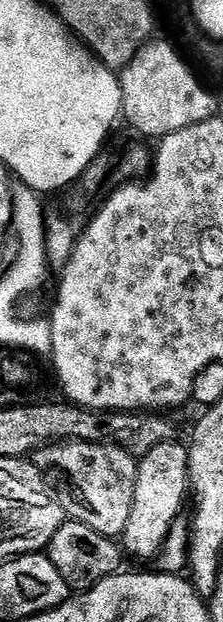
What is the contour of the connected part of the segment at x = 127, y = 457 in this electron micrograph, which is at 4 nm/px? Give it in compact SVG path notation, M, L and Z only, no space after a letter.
M59 441L35 451L32 463L39 472L55 471L70 482L86 508L76 515L77 522L96 529L96 533L121 537L132 513L132 497L136 493L138 459L125 446L108 443L75 443Z

